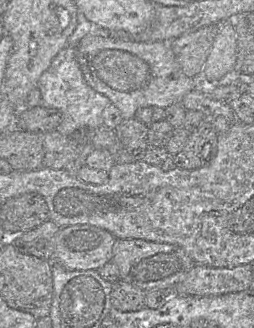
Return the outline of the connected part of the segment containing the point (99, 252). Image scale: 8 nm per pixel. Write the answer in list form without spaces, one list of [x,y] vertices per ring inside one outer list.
[[[90,225],[62,227],[54,237],[52,261],[67,270],[98,270],[112,259],[116,238]]]

